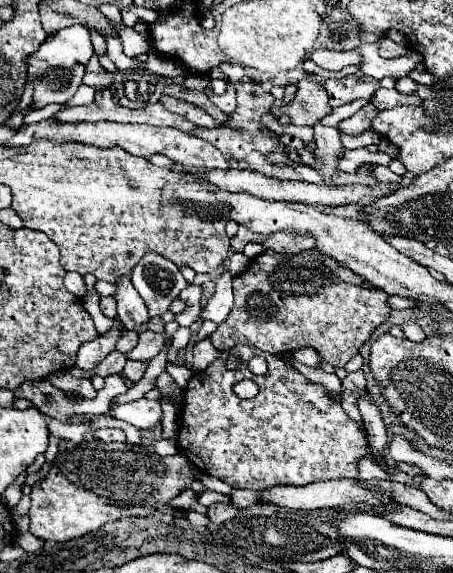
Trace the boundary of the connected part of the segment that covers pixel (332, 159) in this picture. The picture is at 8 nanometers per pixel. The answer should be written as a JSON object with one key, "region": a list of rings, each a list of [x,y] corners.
{"region":[[[321,123],[313,125],[313,135],[315,135],[315,163],[309,165],[313,169],[317,169],[323,177],[327,185],[335,185],[333,177],[339,173],[339,159],[343,155],[343,145],[339,139],[339,129],[337,127],[325,127]]]}

